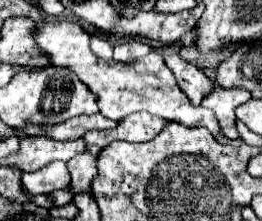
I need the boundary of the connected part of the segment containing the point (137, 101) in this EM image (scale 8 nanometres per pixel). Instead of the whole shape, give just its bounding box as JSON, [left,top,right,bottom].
[34,20,220,134]

